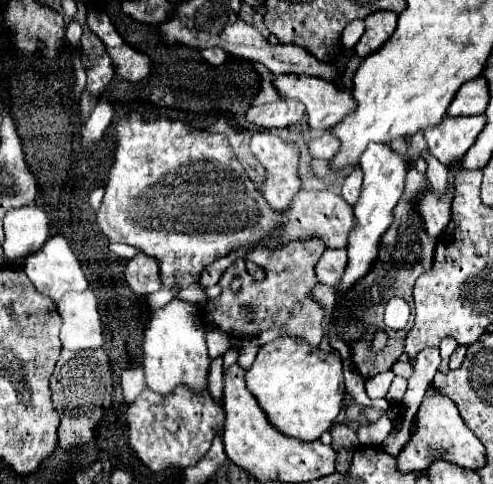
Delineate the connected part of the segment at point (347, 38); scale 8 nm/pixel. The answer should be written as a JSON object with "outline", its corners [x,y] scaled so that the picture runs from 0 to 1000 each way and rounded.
{"outline":[[[718,41],[710,45],[698,66],[694,66],[694,95],[702,103],[714,103],[722,95],[722,87],[730,83],[730,74],[738,70],[738,45],[734,41]]]}

